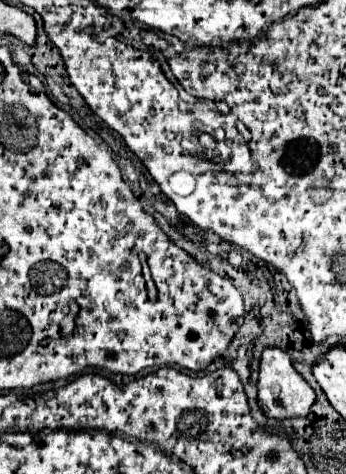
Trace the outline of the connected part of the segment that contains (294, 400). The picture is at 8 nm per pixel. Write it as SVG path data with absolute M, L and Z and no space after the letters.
M266 348L260 360L260 380L258 380L258 404L268 418L286 420L286 418L306 418L310 414L316 394L312 386L294 370L290 356L280 348Z

